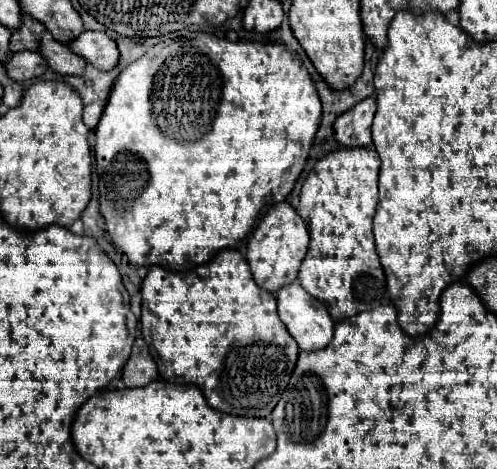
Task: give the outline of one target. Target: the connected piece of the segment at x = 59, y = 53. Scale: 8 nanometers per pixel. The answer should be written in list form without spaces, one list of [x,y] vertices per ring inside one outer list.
[[[45,31],[43,37],[41,37],[39,53],[45,57],[47,65],[53,71],[57,71],[61,75],[83,75],[85,59],[75,55],[67,45],[55,41],[49,31]]]

